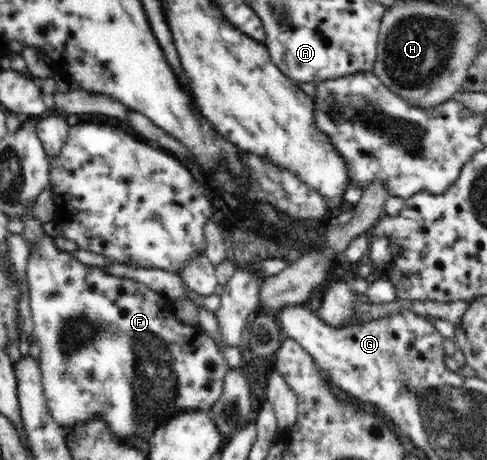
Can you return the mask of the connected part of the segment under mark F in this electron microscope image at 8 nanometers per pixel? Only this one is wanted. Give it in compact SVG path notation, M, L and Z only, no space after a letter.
M44 233L44 236L30 246L29 260L26 268L26 277L29 287L30 308L34 327L35 339L39 340L41 346L41 357L39 365L42 371L42 384L44 395L46 395L46 405L50 409L50 415L63 430L69 431L74 427L79 427L87 423L88 419L102 417L114 437L122 439L124 444L130 439L148 439L153 435L153 430L159 422L170 418L171 414L178 411L189 411L190 409L210 412L213 404L219 399L223 391L224 377L229 369L224 355L220 352L214 339L201 328L200 324L188 325L176 318L174 301L170 300L160 292L156 292L141 282L122 276L112 276L107 272L102 272L100 267L88 266L72 257L69 252L62 251L54 244L52 236Z

